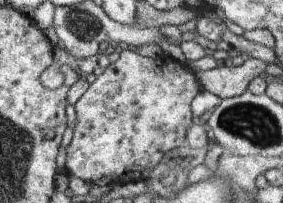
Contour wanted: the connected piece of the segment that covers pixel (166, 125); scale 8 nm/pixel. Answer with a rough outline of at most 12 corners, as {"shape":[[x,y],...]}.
{"shape":[[120,50],[74,105],[67,174],[147,180],[187,146],[196,73]]}

